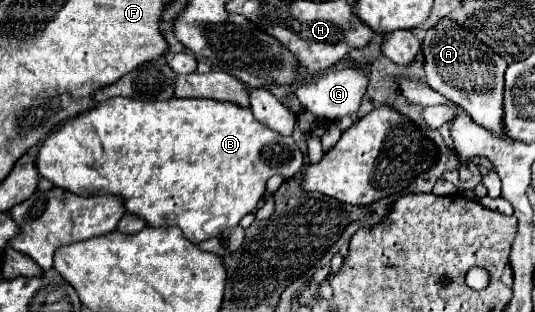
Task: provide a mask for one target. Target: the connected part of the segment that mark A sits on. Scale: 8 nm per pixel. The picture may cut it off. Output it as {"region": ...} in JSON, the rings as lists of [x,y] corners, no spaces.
{"region":[[[440,20],[434,28],[426,32],[424,44],[426,58],[426,78],[428,86],[442,96],[448,96],[454,104],[468,112],[476,124],[488,128],[488,132],[500,132],[500,136],[508,136],[504,132],[504,72],[506,60],[492,52],[486,44],[482,44],[472,32],[466,32],[452,24],[450,20]]]}

